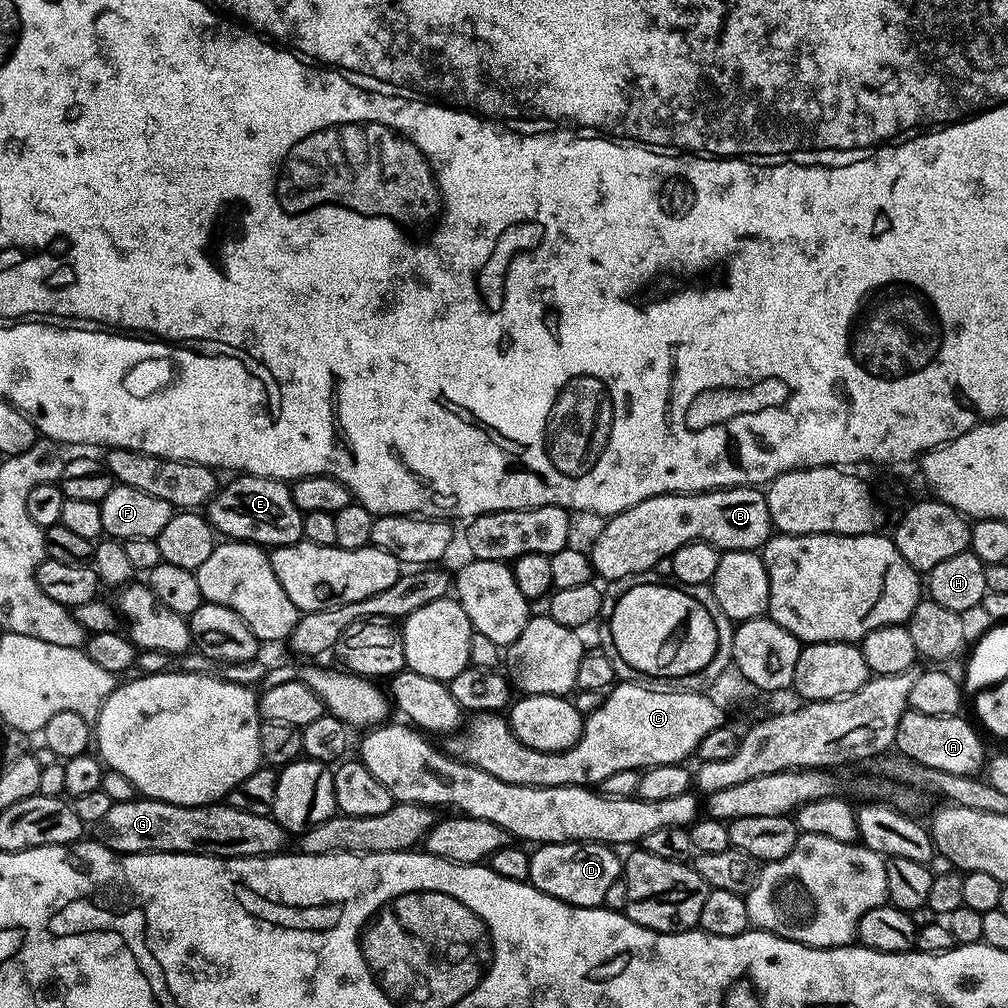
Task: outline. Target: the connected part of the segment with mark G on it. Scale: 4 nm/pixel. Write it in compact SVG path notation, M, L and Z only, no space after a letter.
M137 798L135 800L127 800L126 802L118 802L112 804L110 810L105 814L100 823L94 828L95 839L105 844L110 850L121 852L122 854L142 854L143 852L189 852L190 854L198 854L199 856L275 856L283 853L284 848L290 839L289 833L271 816L263 816L262 814L246 814L246 810L238 810L231 808L227 802L217 802L214 804L199 804L198 806L178 806L170 802L162 802L161 800L150 800L147 798Z

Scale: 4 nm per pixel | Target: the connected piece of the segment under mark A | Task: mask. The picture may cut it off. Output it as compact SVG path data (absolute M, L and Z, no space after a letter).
M911 710L904 712L902 722L898 722L895 751L899 755L909 756L922 766L930 766L930 770L946 770L950 774L963 776L977 775L986 764L984 744L980 741L979 734L972 729L973 721L963 720L962 717L960 714L943 716Z

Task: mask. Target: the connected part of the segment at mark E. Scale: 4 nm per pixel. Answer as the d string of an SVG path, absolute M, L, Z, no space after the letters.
M237 475L208 501L206 515L213 529L228 540L242 540L261 546L279 546L296 544L304 539L304 513L298 510L292 497L292 489L283 480Z

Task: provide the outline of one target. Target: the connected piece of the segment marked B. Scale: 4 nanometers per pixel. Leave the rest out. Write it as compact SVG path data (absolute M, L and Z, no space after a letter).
M756 486L742 488L717 488L710 492L671 492L665 496L646 498L638 506L619 512L605 523L602 534L590 549L592 571L604 580L624 580L627 576L636 576L639 572L648 572L659 565L662 558L671 556L678 546L701 540L713 544L717 550L733 552L746 550L754 552L763 549L764 543L774 535L765 493Z

